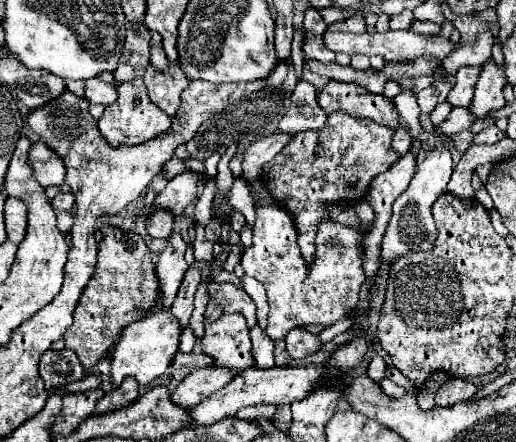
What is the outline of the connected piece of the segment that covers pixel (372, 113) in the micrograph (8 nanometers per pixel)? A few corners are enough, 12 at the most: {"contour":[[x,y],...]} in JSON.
{"contour":[[331,79],[317,103],[391,129],[399,113],[391,99],[355,83]]}

